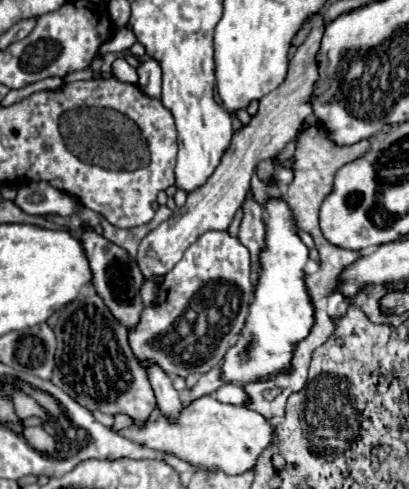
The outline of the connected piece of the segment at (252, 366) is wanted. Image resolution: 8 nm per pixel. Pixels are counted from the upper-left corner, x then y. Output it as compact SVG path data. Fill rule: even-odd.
M268 198L266 210L266 238L260 250L260 272L254 298L248 310L246 324L238 334L236 344L224 356L220 378L232 384L250 384L272 380L290 368L296 344L304 340L314 326L314 304L304 284L304 266L308 262L308 246L300 240L292 208L282 198Z

